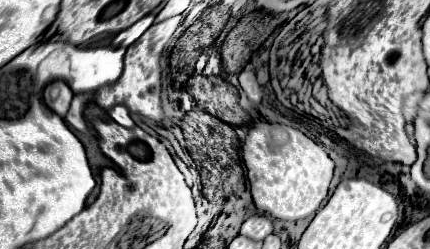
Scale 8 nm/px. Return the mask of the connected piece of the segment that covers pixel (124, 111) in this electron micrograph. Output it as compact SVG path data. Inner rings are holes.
M116 105L111 108L108 115L115 122L128 129L135 127L135 123L131 118L130 112L124 105Z

